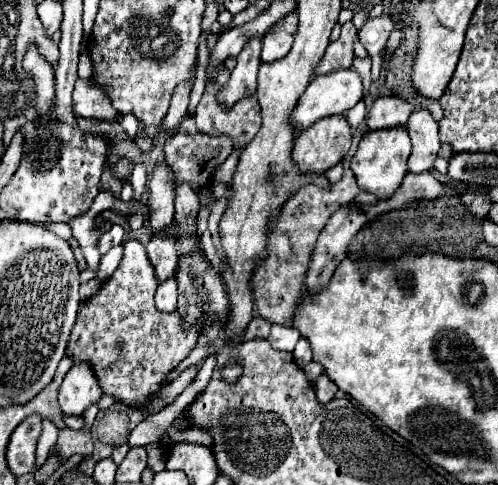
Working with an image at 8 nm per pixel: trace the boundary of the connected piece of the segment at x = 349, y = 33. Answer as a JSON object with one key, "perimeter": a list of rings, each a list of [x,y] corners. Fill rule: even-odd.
{"perimeter":[[[346,22],[342,26],[342,34],[336,42],[328,44],[322,60],[316,64],[314,68],[314,78],[328,74],[328,72],[336,72],[342,68],[352,68],[354,62],[354,42],[358,40],[358,30],[354,28],[352,22]]]}

